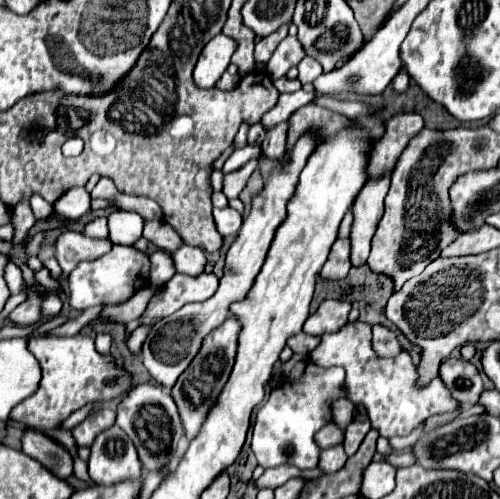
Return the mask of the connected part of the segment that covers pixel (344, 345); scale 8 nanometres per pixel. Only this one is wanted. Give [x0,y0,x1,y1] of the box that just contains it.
[309,322,459,438]

